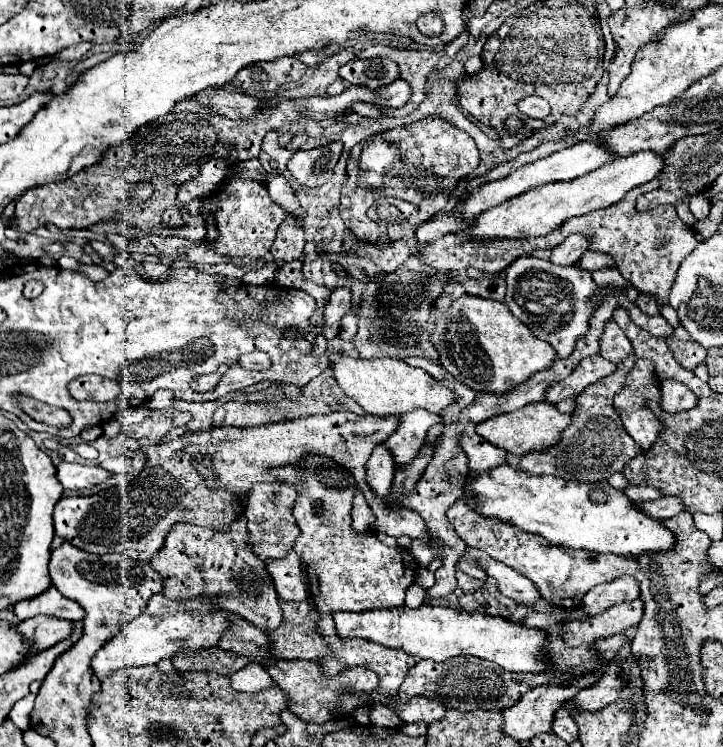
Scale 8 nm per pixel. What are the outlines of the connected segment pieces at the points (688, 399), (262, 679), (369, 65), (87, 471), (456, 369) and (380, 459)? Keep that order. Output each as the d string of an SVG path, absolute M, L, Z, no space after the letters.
M664 379L660 381L660 407L668 413L688 411L698 403L698 397L680 381Z
M246 665L230 675L230 683L236 691L256 693L262 691L264 687L270 687L274 681L262 665Z
M356 59L340 69L340 77L352 85L380 89L400 77L398 63L392 59Z
M62 461L56 467L56 479L60 481L60 485L64 489L72 489L72 491L92 487L96 483L102 483L108 477L110 477L110 473L100 467L86 467L86 465L66 463L66 461Z
M462 295L452 301L450 309L436 319L430 343L440 355L440 365L474 391L508 391L532 373L550 367L556 359L554 349L510 315L510 309L502 301L476 295Z
M378 443L366 463L366 477L376 495L386 497L394 481L394 455L384 443Z

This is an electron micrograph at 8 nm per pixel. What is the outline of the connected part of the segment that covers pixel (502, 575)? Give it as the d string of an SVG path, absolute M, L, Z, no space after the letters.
M486 559L486 561L478 561L478 563L482 569L486 569L486 573L490 577L494 577L498 581L498 589L506 597L512 597L516 603L534 605L540 599L540 593L536 591L534 583L530 583L530 579L526 579L512 567L504 565L500 561L494 561L494 559Z

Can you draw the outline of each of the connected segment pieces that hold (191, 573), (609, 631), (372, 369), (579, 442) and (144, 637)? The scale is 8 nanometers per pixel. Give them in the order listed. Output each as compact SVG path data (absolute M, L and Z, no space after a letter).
M240 515L224 529L198 527L190 523L174 525L158 555L152 557L150 567L162 575L162 593L168 599L180 601L206 597L220 609L242 615L262 631L276 629L282 623L282 609L274 581L266 563L254 555L248 543L246 515Z
M624 601L606 609L600 615L580 621L568 621L564 625L564 639L574 647L584 641L594 641L602 637L612 637L626 631L630 625L638 625L644 615L644 601Z
M342 355L330 367L342 391L370 415L404 415L418 407L440 415L440 411L454 401L454 393L448 387L432 379L426 371L414 369L400 359L354 359L350 355Z
M630 353L612 375L588 385L578 397L576 397L576 409L574 409L574 421L570 427L566 427L560 435L560 441L546 449L546 451L530 451L520 457L518 469L526 471L530 475L556 475L562 479L572 481L602 481L608 479L614 473L620 473L622 467L636 455L642 453L642 449L634 443L634 439L624 431L624 425L618 417L618 413L612 407L614 395L622 389L622 383L634 365L636 355Z
M184 611L164 617L150 617L148 613L136 617L132 623L128 623L118 635L114 635L110 641L106 641L92 657L90 669L94 677L100 681L116 673L124 667L140 667L140 665L156 665L160 659L172 659L180 647L188 647L188 651L200 649L200 647L212 647L218 643L222 631L226 629L226 617L222 613L196 613Z

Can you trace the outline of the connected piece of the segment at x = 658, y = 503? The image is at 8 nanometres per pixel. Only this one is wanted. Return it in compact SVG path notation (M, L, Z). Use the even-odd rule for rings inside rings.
M660 497L654 501L646 501L646 503L636 503L642 511L646 511L652 517L658 519L670 519L682 511L686 511L684 503L678 497Z

